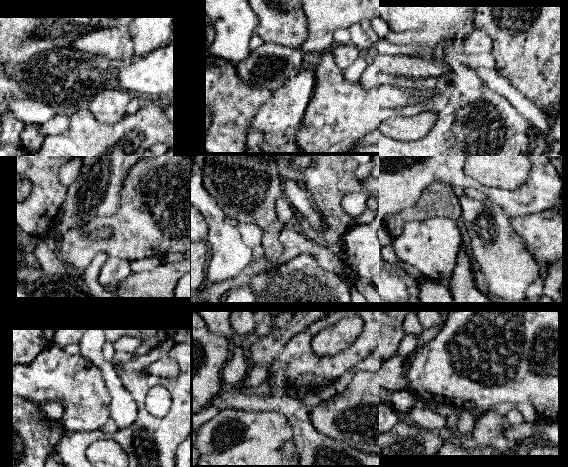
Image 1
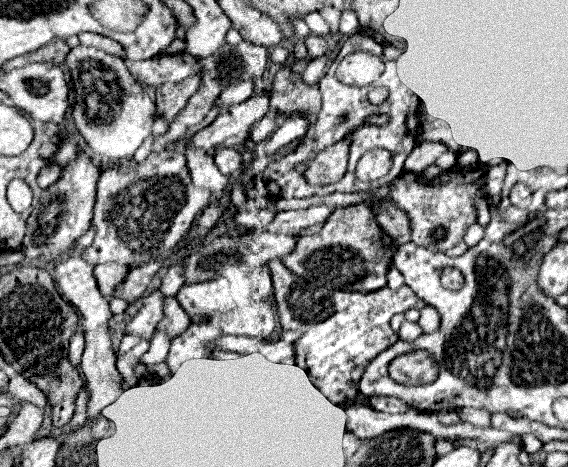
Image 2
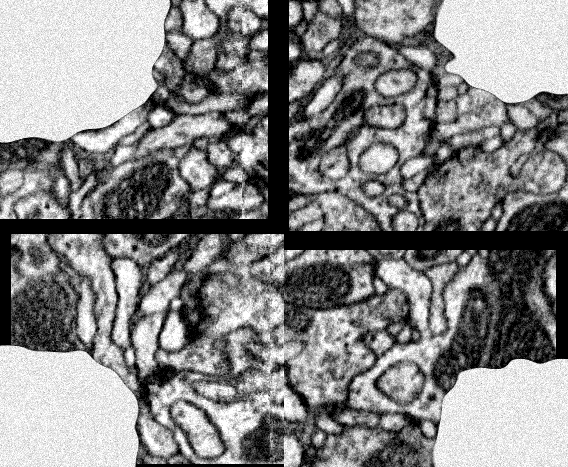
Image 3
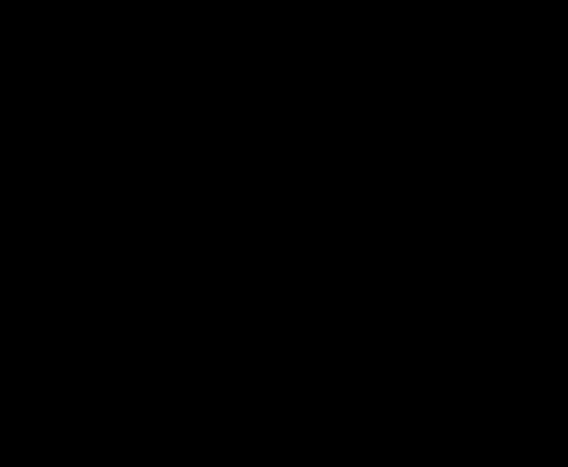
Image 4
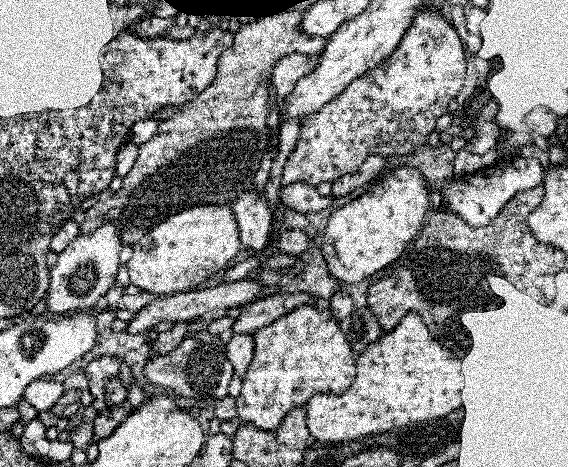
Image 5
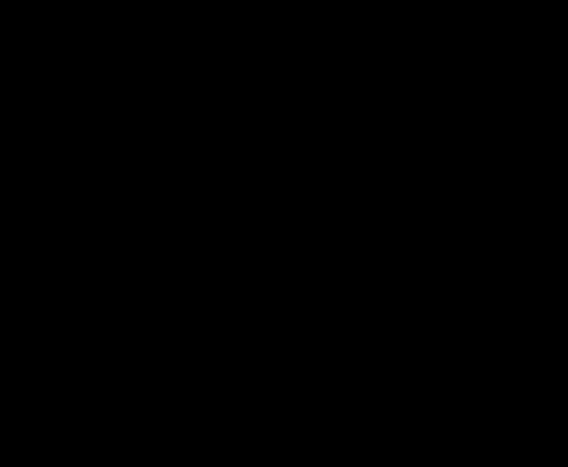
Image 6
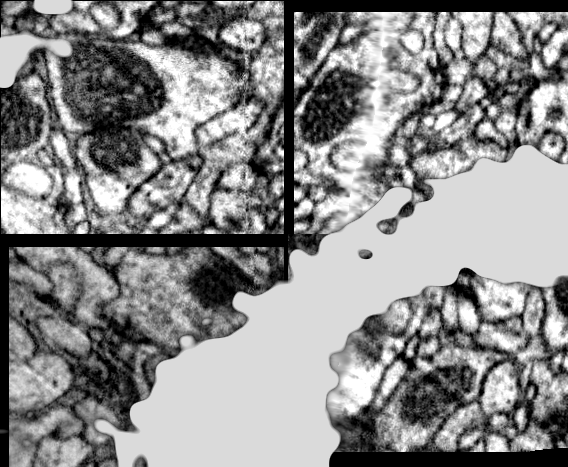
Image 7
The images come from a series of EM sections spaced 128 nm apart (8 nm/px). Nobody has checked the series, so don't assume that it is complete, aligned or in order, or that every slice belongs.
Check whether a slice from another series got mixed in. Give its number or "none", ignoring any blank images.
5

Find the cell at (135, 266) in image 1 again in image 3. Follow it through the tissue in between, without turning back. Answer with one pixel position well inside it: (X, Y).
(128, 276)

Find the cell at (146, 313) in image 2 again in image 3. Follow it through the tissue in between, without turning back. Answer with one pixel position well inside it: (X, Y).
(145, 333)

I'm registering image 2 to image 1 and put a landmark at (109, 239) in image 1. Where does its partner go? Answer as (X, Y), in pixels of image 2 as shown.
(74, 244)

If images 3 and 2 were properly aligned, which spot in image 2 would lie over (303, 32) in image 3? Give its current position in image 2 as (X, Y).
(299, 35)

